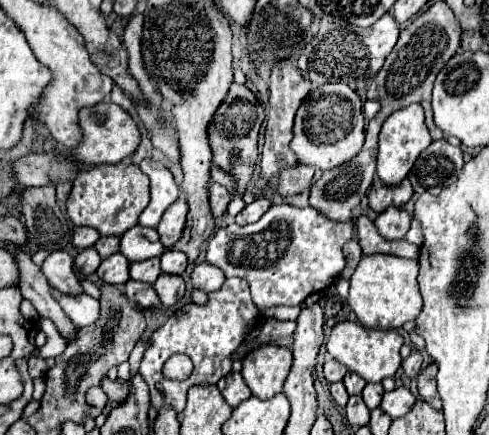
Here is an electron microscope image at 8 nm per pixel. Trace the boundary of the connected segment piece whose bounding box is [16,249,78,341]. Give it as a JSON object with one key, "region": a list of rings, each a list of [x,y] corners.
{"region":[[[20,249],[16,253],[16,261],[20,265],[20,287],[22,287],[24,299],[28,299],[42,317],[48,317],[56,325],[56,329],[64,341],[72,341],[76,337],[78,329],[66,317],[60,303],[54,299],[54,295],[50,291],[50,283],[46,281],[42,269],[38,265],[34,265],[32,259],[28,255],[24,255]]]}

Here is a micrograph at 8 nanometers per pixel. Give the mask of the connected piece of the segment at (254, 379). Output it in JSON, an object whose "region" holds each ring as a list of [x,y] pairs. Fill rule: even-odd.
{"region":[[[264,345],[244,357],[242,377],[254,397],[270,399],[282,393],[282,385],[290,373],[292,349]]]}

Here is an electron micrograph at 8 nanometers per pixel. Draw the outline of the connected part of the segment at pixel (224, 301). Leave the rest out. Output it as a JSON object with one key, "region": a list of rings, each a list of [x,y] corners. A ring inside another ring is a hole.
{"region":[[[232,277],[226,279],[226,283],[208,295],[208,305],[200,307],[194,303],[188,303],[178,313],[174,313],[158,331],[152,333],[152,345],[148,347],[142,363],[140,363],[140,375],[146,379],[152,395],[152,405],[156,409],[170,405],[176,409],[176,413],[182,413],[186,405],[186,391],[192,385],[200,383],[218,383],[224,375],[230,373],[232,355],[242,345],[246,323],[258,317],[258,307],[250,299],[250,289],[244,279]],[[184,353],[192,359],[194,371],[184,381],[172,381],[162,375],[162,367],[168,357]]]}

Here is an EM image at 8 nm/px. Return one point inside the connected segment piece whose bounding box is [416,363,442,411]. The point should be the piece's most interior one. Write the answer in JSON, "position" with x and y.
{"position":[426,381]}

